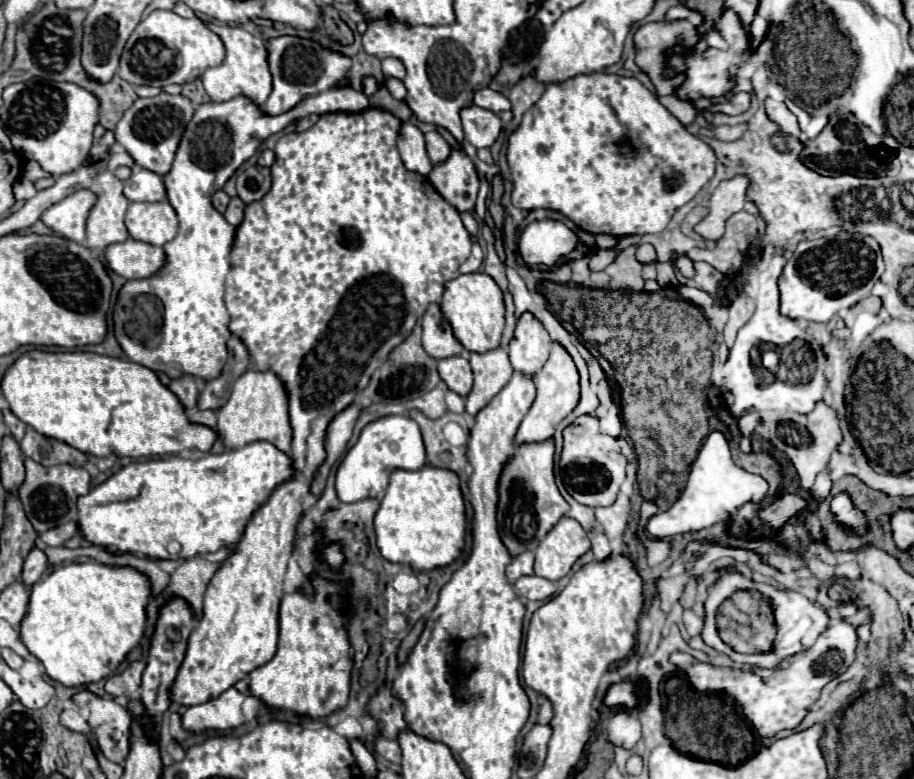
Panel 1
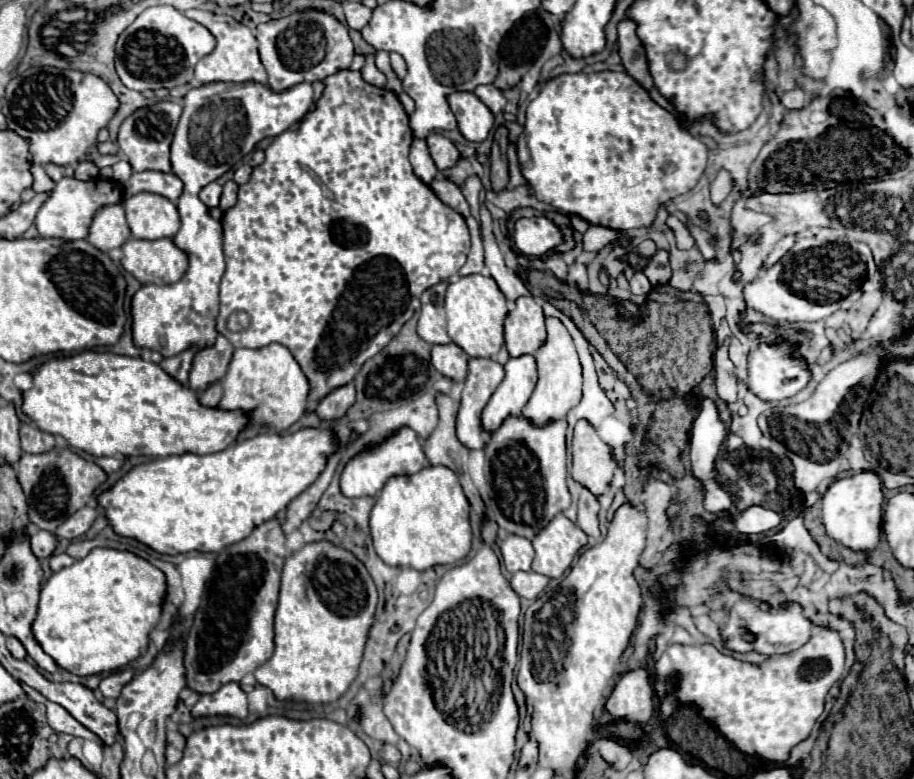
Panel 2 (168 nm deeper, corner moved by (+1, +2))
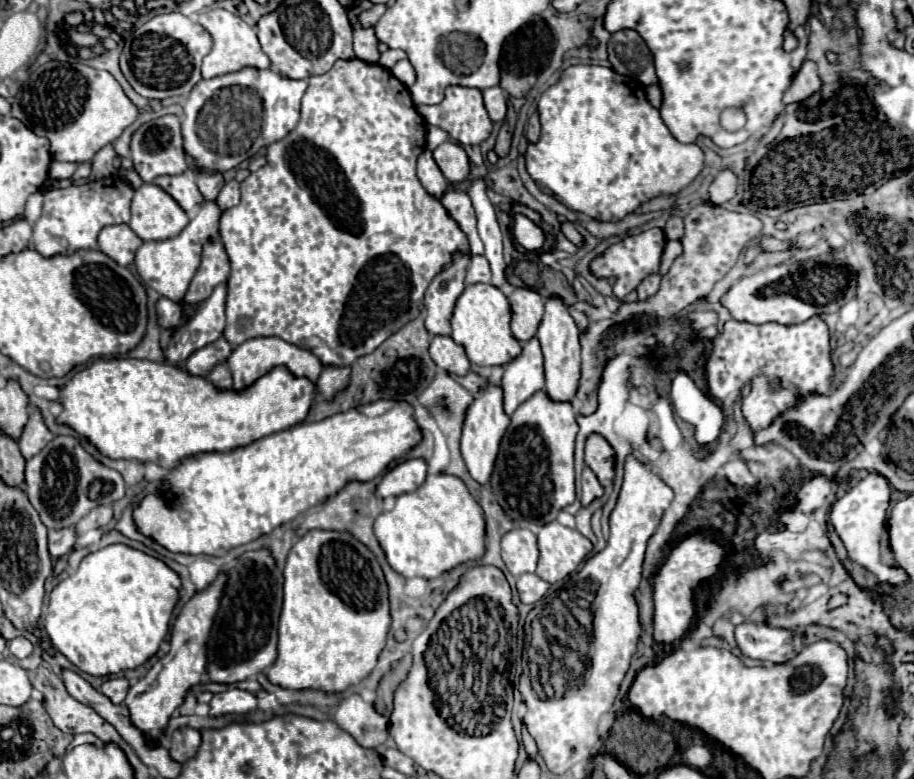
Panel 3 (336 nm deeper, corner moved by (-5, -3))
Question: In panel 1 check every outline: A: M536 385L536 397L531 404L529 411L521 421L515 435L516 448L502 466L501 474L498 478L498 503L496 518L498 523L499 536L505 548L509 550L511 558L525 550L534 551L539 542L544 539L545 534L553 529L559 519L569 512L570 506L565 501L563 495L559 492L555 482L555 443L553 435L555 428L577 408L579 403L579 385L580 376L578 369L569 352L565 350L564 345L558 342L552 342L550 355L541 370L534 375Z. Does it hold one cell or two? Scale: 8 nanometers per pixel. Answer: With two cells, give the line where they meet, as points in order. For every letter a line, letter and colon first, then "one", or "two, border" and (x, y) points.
A: two, border (551, 438), (534, 442), (523, 442), (516, 446)

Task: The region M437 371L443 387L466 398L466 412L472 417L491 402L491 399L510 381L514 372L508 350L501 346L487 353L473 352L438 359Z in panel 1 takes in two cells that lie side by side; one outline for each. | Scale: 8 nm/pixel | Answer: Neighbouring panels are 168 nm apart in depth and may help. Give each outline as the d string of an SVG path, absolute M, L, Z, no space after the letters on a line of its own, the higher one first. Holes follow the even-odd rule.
M499 346L487 353L466 353L474 383L466 397L466 412L477 415L503 389L513 375L508 350Z
M453 355L437 360L437 371L441 377L442 385L454 393L466 398L473 388L473 372L467 355Z

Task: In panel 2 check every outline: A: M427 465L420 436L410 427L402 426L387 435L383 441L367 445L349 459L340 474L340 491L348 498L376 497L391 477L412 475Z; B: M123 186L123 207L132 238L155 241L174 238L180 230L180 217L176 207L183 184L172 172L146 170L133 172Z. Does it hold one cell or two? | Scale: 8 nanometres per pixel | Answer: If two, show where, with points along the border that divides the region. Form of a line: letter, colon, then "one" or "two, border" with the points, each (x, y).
A: one
B: two, border (123, 200), (138, 192), (152, 192), (161, 194), (175, 204)

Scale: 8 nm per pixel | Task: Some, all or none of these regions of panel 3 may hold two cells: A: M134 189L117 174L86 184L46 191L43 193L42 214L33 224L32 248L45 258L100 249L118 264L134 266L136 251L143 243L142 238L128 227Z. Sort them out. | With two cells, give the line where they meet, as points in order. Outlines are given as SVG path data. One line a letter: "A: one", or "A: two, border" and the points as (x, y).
A: two, border (127, 225), (125, 223), (106, 225), (98, 233), (96, 240), (97, 248)

